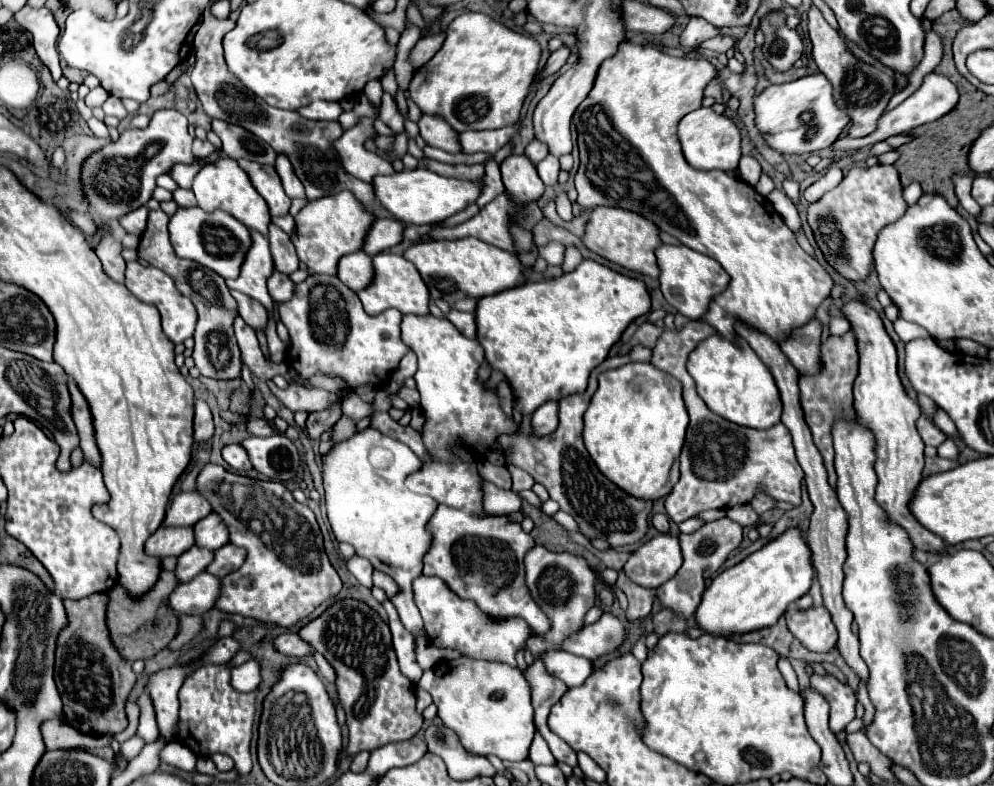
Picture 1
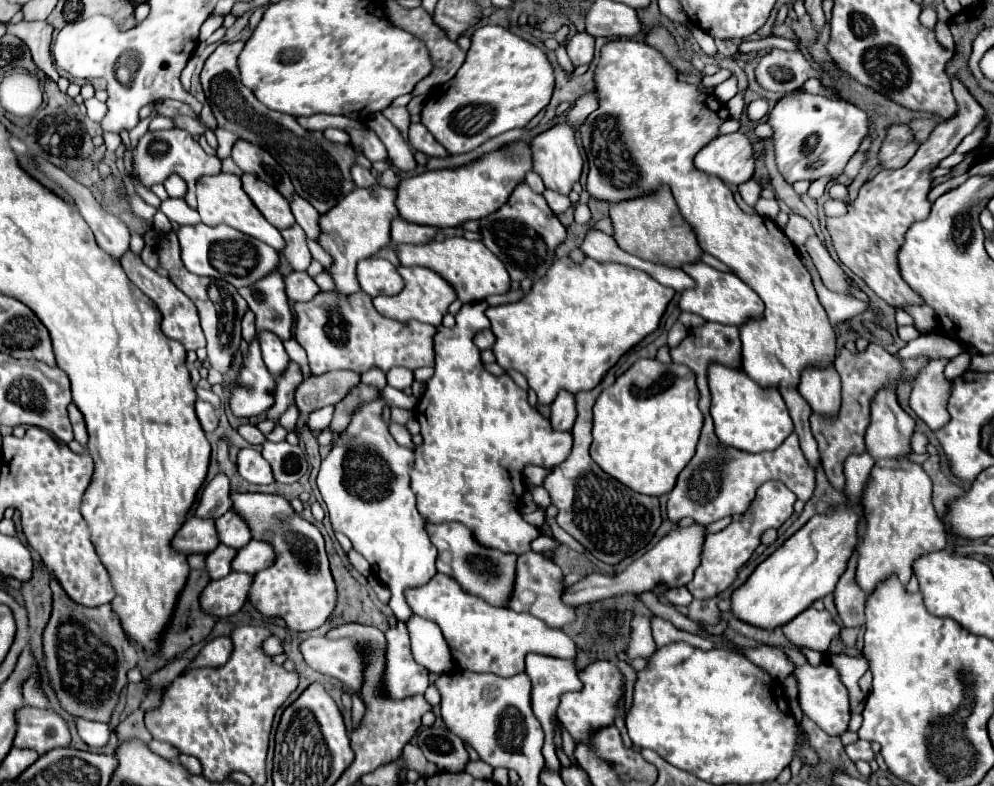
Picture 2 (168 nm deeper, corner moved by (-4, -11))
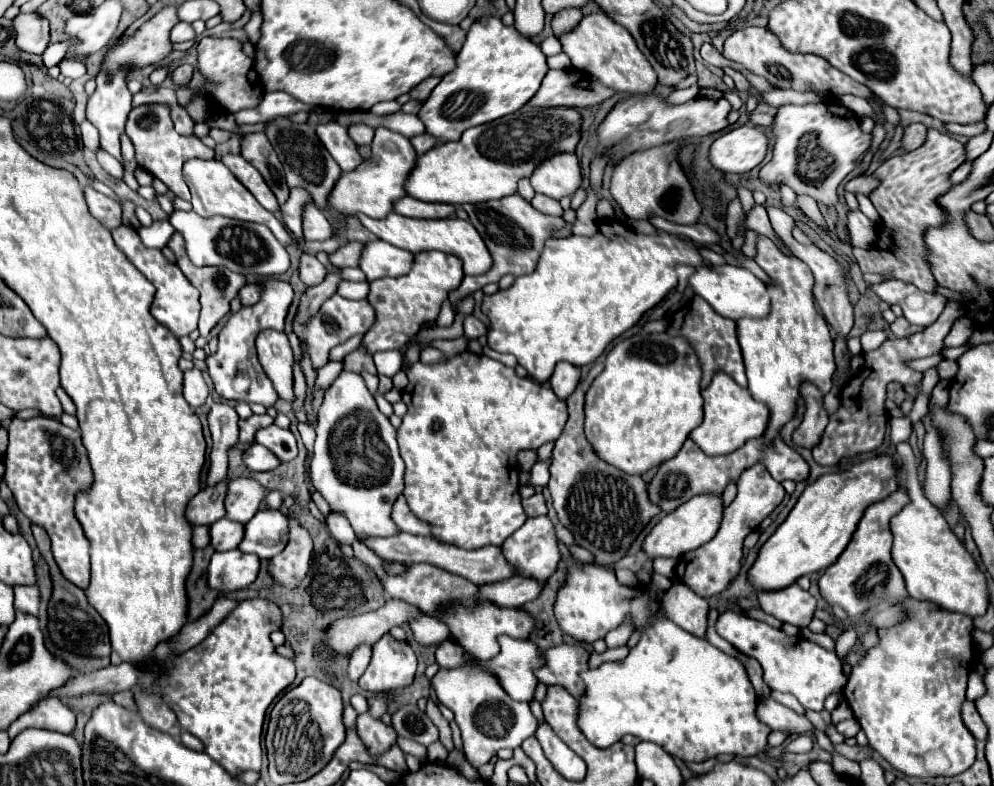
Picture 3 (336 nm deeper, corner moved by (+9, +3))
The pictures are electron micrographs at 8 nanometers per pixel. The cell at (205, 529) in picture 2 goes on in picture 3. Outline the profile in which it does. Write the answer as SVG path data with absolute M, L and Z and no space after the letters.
M223 480L215 486L205 486L199 494L195 494L187 504L187 518L193 526L207 524L211 526L219 518L225 516L225 496L227 496L229 480Z

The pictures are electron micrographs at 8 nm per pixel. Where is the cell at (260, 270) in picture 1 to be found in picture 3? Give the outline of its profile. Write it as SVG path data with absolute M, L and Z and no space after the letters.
M269 280L263 284L263 296L253 306L243 306L239 312L231 314L223 330L219 332L219 344L215 354L207 356L207 368L209 376L213 380L213 386L217 394L225 400L235 402L257 402L265 408L271 408L277 402L277 392L273 390L271 380L265 376L255 350L255 338L259 332L271 328L271 330L283 330L285 318L289 312L289 306L293 302L293 288L287 282L281 280Z

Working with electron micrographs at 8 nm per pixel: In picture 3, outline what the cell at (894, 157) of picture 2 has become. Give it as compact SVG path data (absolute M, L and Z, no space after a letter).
M911 124L905 130L903 136L903 150L913 150L925 144L925 136L927 136L927 128L923 124Z

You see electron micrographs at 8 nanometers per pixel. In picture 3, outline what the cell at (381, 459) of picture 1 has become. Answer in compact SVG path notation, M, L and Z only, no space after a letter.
M343 370L335 378L335 382L325 390L325 400L319 408L319 422L315 428L317 440L315 440L313 460L311 460L311 482L335 512L341 510L349 518L357 538L391 536L393 532L399 532L389 512L393 508L393 500L397 500L397 496L403 492L405 466L399 456L395 428L391 426L391 422L389 424L387 422L389 418L379 412L377 402L373 394L367 390L361 374Z

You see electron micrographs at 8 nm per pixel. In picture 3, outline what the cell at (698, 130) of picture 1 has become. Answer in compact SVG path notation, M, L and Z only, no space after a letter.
M741 126L721 138L711 146L711 164L721 172L751 172L757 168L767 154L769 138L759 126Z

